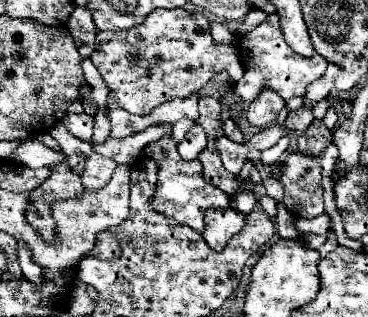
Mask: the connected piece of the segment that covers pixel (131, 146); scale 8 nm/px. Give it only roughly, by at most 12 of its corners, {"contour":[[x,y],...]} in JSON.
{"contour":[[152,125],[134,137],[108,137],[96,153],[130,165],[148,143],[168,135],[172,125]]}

